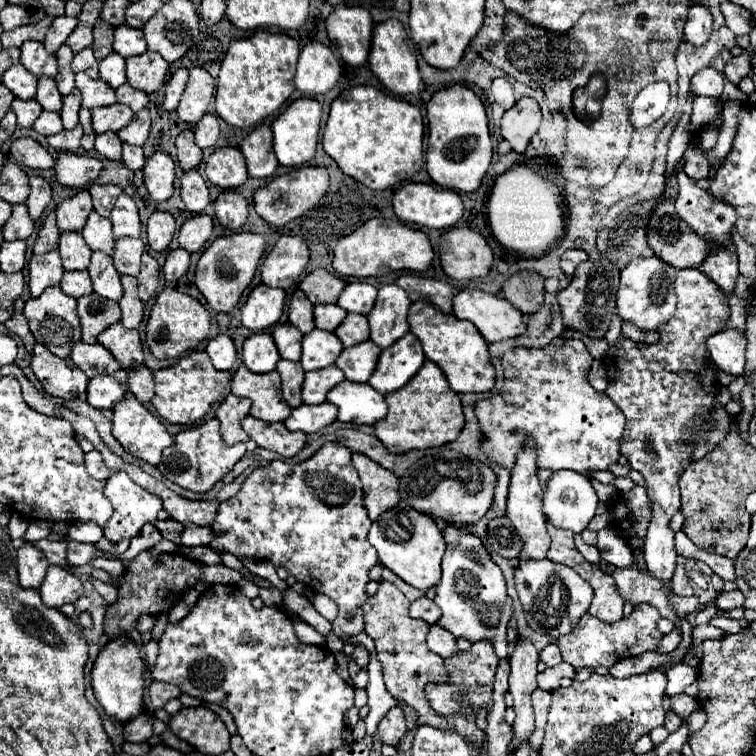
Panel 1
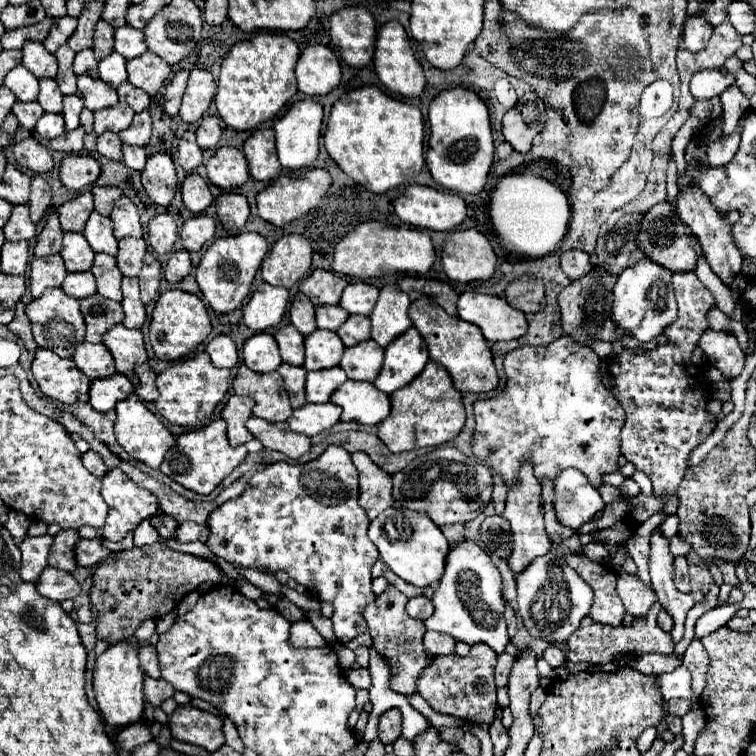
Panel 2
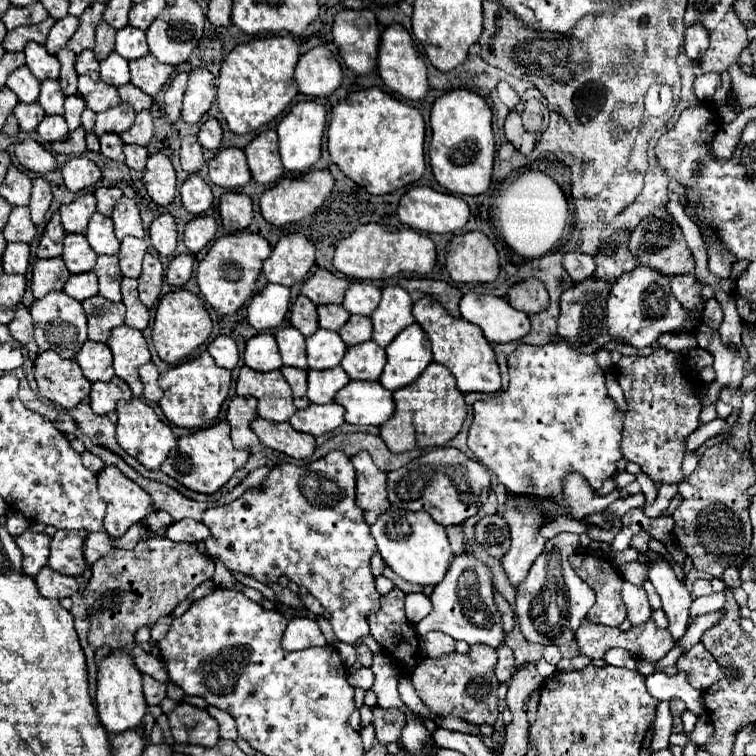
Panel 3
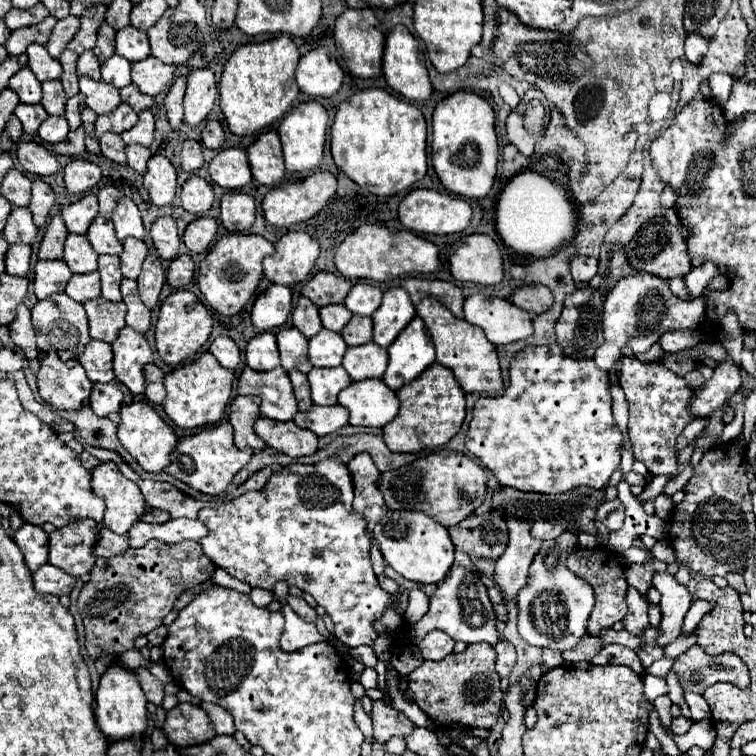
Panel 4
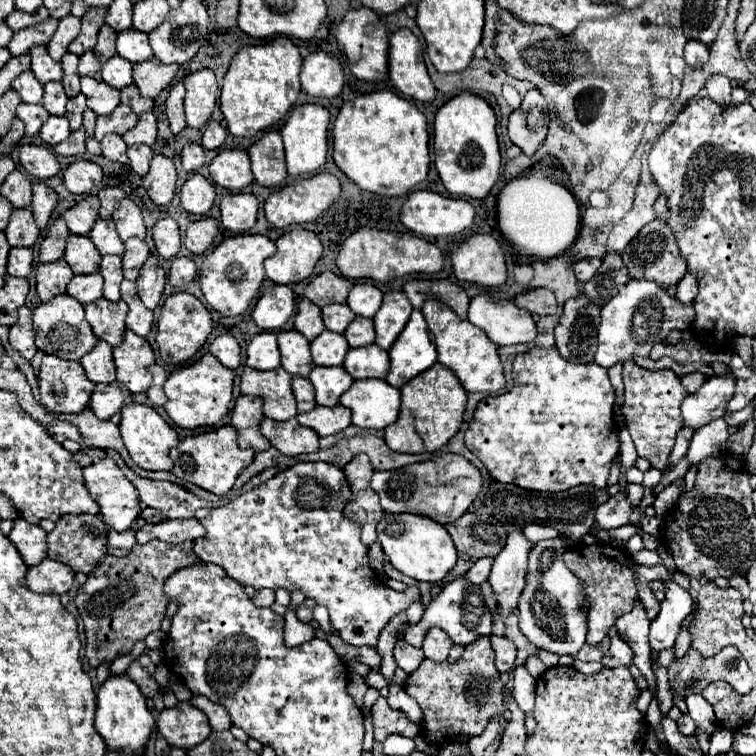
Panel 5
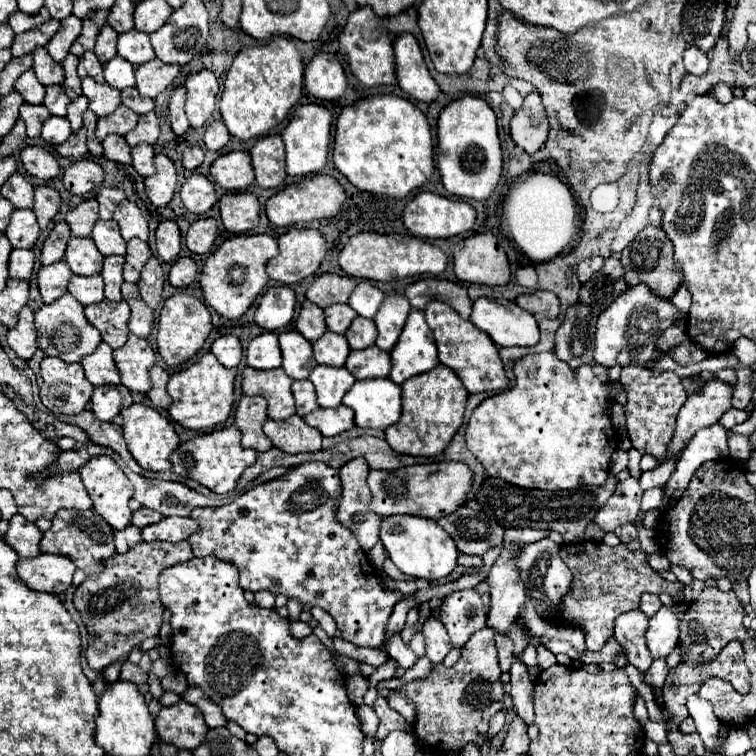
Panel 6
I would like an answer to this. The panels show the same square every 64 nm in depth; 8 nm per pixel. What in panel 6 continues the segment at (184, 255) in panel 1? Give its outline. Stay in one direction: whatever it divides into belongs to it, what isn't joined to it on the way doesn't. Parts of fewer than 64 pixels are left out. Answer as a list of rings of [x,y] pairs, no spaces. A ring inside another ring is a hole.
[[[188,256],[178,258],[170,268],[168,282],[172,286],[176,286],[176,288],[186,288],[186,286],[190,286],[194,282],[196,272],[198,272],[198,268],[196,268],[196,262],[192,258],[188,258]]]

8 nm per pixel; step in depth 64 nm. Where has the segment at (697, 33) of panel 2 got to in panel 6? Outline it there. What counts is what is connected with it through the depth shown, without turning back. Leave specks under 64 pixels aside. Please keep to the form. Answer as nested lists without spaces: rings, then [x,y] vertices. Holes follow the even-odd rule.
[[[694,44],[686,48],[684,52],[684,66],[690,74],[702,76],[708,70],[708,56],[704,52],[700,52],[700,48],[696,48]]]

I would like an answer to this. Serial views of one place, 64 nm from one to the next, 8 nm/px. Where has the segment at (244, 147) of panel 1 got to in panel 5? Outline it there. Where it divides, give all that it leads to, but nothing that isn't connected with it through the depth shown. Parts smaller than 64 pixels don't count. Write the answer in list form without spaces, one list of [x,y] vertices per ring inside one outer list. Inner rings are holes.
[[[276,130],[266,132],[258,142],[248,148],[248,156],[252,162],[254,180],[262,186],[280,186],[286,178],[286,160],[282,138]]]

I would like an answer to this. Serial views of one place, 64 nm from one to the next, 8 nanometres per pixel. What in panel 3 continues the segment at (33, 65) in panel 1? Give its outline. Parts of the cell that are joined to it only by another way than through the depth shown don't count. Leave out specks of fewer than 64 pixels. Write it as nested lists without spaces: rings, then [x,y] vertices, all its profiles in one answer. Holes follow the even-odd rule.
[[[28,42],[24,48],[26,54],[26,66],[30,68],[30,72],[38,78],[38,80],[46,80],[46,78],[58,78],[60,74],[60,64],[56,60],[56,56],[48,54],[44,46],[36,44],[36,42]]]

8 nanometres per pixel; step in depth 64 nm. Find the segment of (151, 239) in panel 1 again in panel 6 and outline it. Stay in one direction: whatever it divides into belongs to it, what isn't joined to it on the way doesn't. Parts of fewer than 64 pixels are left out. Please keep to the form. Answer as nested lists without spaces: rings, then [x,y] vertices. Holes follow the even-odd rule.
[[[164,220],[156,228],[156,250],[164,262],[174,262],[180,252],[180,230],[174,220]]]

